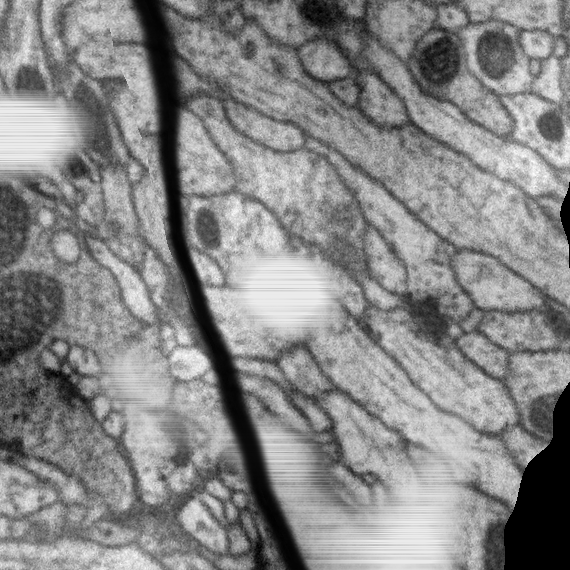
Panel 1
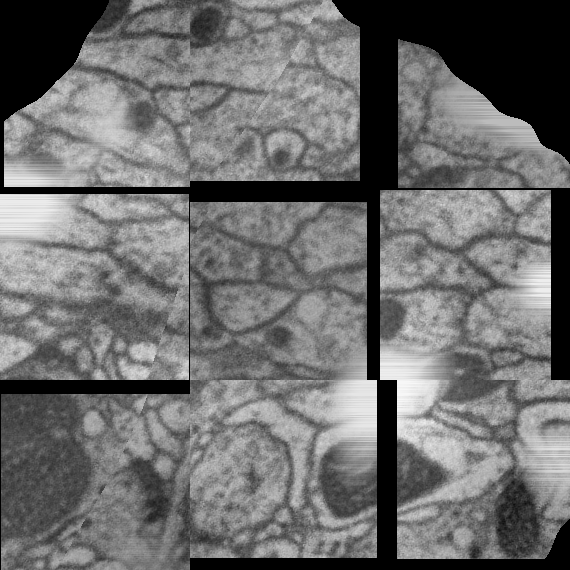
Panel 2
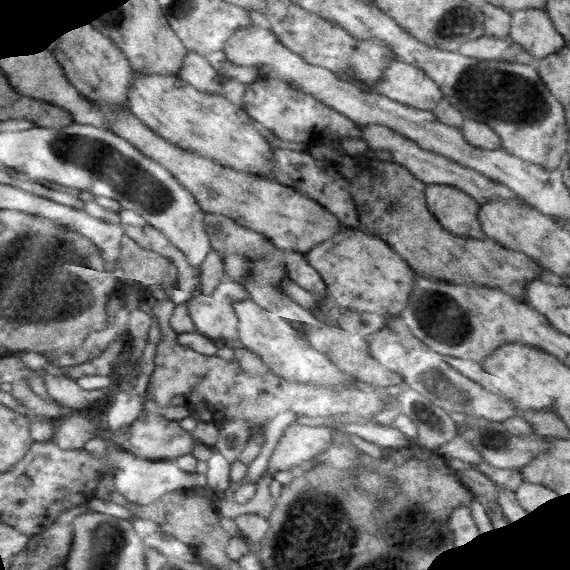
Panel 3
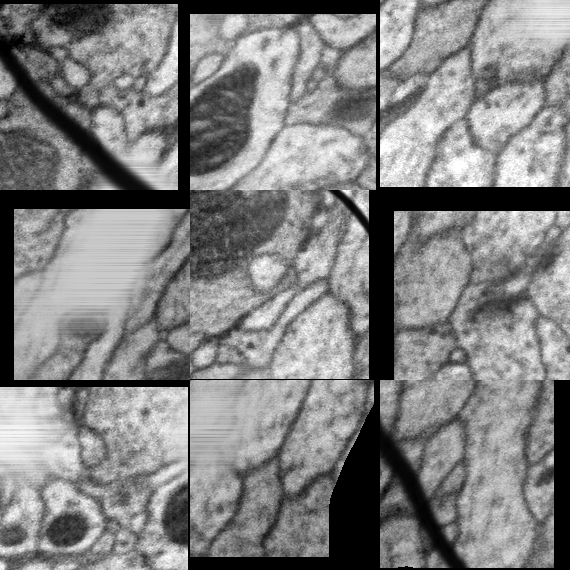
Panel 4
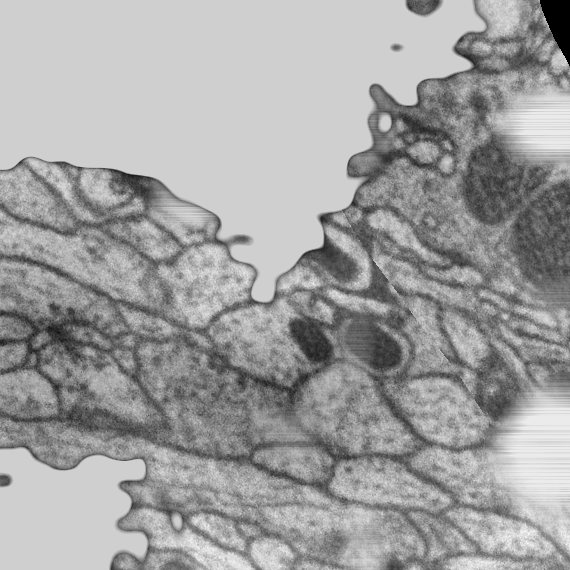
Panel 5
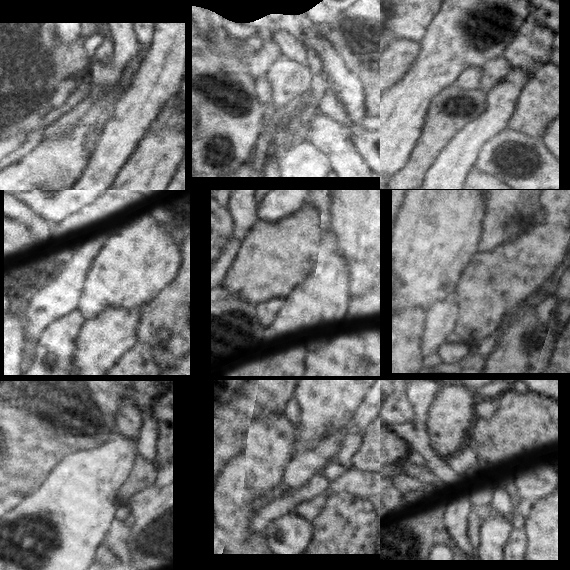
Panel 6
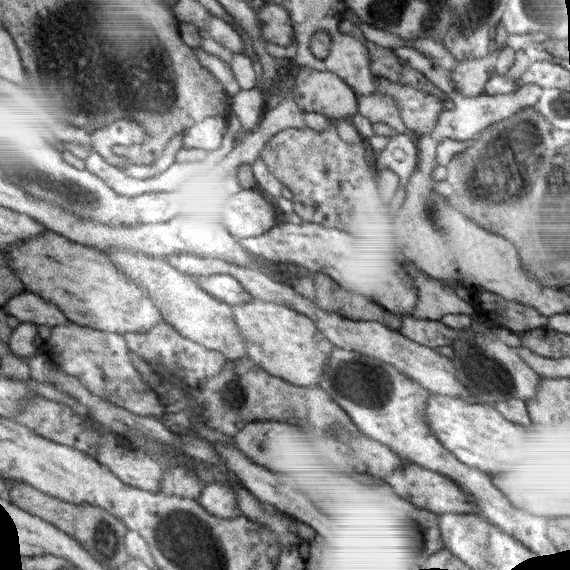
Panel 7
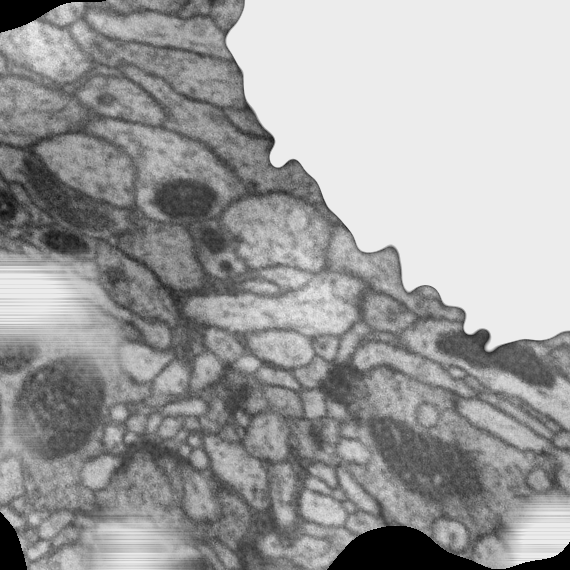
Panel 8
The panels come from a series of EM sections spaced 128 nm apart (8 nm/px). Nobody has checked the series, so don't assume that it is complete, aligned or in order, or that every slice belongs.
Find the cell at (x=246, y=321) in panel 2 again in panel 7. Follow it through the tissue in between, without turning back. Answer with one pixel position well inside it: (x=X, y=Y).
(x=198, y=317)

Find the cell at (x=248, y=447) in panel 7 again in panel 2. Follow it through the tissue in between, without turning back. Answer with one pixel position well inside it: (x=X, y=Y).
(x=340, y=237)

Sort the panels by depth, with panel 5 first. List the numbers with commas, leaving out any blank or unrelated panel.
5, 1, 8, 3, 7, 6, 2, 4

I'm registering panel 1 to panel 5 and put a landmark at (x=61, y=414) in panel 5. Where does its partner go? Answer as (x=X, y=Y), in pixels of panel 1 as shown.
(x=479, y=261)

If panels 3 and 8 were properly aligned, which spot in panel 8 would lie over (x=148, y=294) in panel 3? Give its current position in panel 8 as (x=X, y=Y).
(x=348, y=383)

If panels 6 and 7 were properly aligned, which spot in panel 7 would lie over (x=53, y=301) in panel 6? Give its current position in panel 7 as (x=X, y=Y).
(x=251, y=279)

